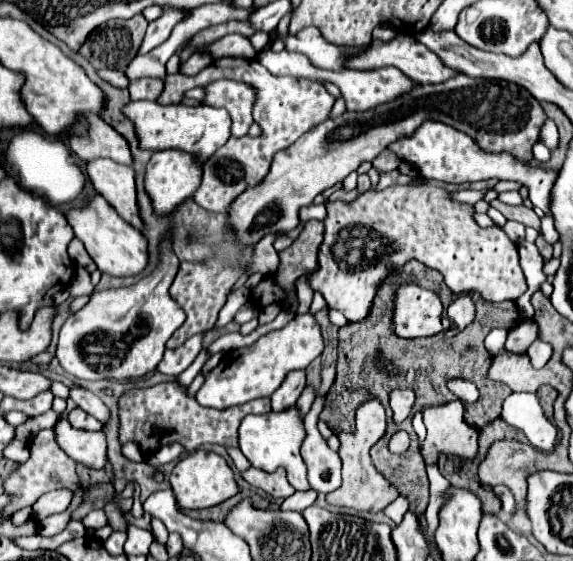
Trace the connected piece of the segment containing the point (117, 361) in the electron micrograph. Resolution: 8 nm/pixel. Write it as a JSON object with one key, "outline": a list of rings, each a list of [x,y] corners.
{"outline":[[[166,233],[160,241],[160,265],[150,275],[124,289],[92,293],[90,301],[80,311],[72,313],[60,329],[56,357],[62,369],[88,381],[126,381],[152,373],[162,361],[166,341],[186,321],[182,307],[178,307],[168,293],[178,265],[180,261],[172,251],[170,233]]]}

